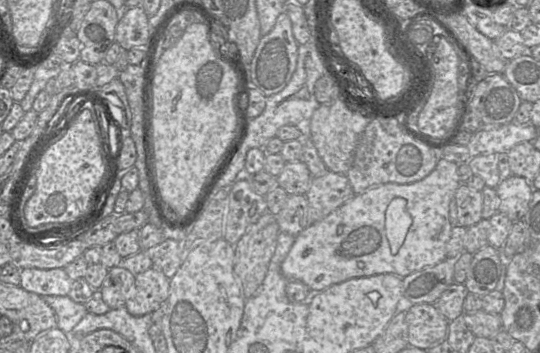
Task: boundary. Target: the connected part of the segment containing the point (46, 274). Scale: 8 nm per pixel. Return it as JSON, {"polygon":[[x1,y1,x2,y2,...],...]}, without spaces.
{"polygon":[[26,268,20,271,20,286,40,296,68,296,72,282,63,268]]}

